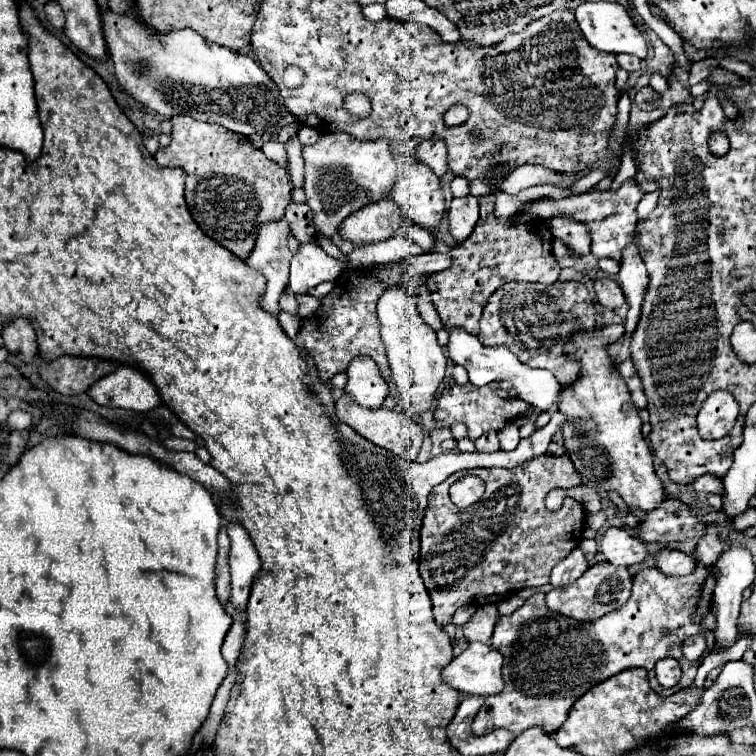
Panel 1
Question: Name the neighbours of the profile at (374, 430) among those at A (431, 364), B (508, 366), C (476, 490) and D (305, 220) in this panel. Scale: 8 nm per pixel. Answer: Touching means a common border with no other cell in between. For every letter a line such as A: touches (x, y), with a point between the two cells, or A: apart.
A: touches (407, 414)
B: apart
C: apart
D: apart

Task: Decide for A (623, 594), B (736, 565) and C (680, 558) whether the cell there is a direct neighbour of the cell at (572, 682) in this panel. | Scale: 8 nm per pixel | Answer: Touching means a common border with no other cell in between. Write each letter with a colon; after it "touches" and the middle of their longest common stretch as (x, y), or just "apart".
A: touches (589, 620)
B: touches (714, 587)
C: touches (676, 576)

